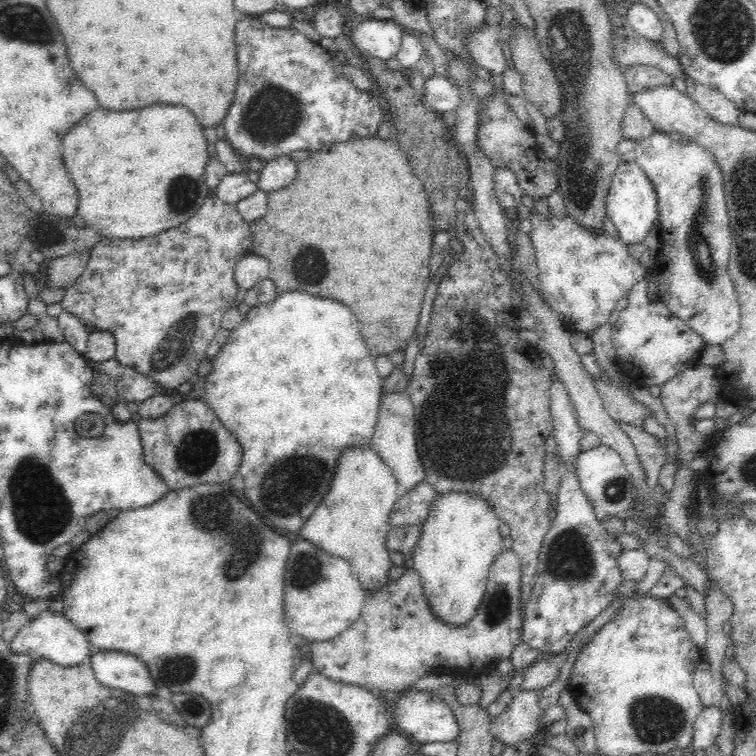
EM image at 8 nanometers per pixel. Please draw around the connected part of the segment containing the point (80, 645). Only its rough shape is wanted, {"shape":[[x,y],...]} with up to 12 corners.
{"shape":[[50,609],[10,646],[60,665],[88,661],[86,633]]}

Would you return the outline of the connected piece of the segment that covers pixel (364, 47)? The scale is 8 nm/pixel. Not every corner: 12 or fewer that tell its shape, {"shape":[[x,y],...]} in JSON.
{"shape":[[366,17],[346,29],[363,58],[393,58],[407,30]]}

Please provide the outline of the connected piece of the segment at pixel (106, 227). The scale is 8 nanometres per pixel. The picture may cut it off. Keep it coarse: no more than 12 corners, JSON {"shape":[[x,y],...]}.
{"shape":[[184,106],[92,110],[62,140],[103,237],[186,222],[213,193]]}

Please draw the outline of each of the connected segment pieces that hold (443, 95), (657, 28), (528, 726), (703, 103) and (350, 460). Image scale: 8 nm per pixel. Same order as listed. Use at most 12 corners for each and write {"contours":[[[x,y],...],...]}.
{"contours":[[[432,73],[423,104],[437,114],[455,111],[460,91],[448,77]],[[634,1],[624,20],[642,37],[660,41],[662,22],[656,12]],[[536,689],[516,693],[492,736],[516,744],[542,728]],[[684,74],[685,93],[716,122],[738,126],[742,111],[719,90]],[[346,446],[297,534],[388,582],[398,481],[376,447]]]}

